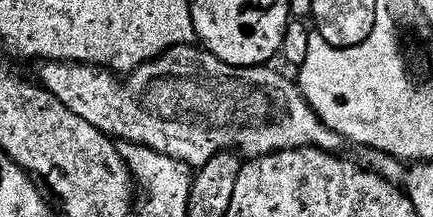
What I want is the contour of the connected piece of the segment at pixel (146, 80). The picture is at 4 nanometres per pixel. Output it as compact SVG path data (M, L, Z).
M175 44L172 48L167 48L165 52L162 53L161 56L155 56L153 60L148 60L144 64L138 65L137 68L134 69L133 72L126 74L126 75L118 75L110 71L109 68L103 68L96 64L79 64L77 62L46 62L41 65L42 68L38 72L37 79L40 81L41 87L45 88L47 92L50 93L50 95L56 97L58 101L61 102L64 106L68 106L72 110L72 114L80 114L80 118L84 118L84 122L92 122L92 126L96 126L100 129L101 132L106 133L107 136L111 138L119 138L121 141L129 142L132 144L142 144L145 146L145 148L151 148L152 150L156 150L160 154L168 154L169 156L172 156L176 158L177 160L183 160L186 164L189 164L191 166L197 166L199 164L203 164L204 162L208 162L208 158L212 158L214 154L217 152L225 152L227 150L233 150L239 154L241 154L243 157L246 158L253 158L256 156L267 156L268 154L272 154L273 152L279 152L280 150L288 150L289 148L325 148L327 150L338 150L341 149L340 146L343 147L344 141L342 137L336 135L329 126L326 125L322 121L321 118L319 118L318 115L315 114L315 112L312 110L312 106L304 97L302 96L302 89L298 87L297 83L293 79L290 80L288 77L285 76L282 72L277 72L276 69L270 68L274 66L267 66L266 64L253 64L252 66L236 66L235 64L229 64L228 62L224 62L220 58L216 58L212 53L206 51L205 48L201 46L195 46L194 44Z

